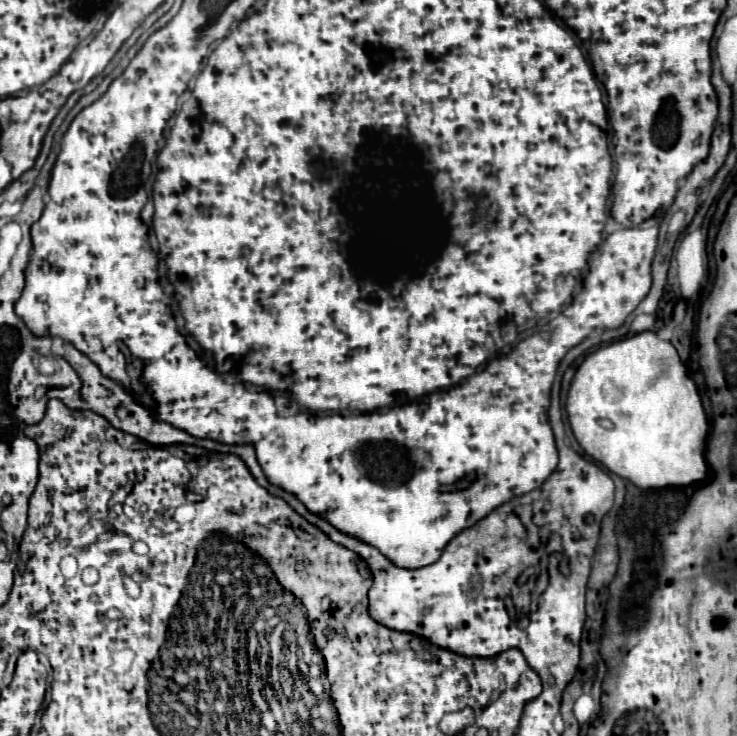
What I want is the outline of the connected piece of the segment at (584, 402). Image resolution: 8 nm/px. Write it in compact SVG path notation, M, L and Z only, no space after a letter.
M640 332L610 342L588 354L574 374L568 400L568 422L582 450L610 472L630 480L642 490L688 486L706 478L704 446L708 436L708 420L694 380L688 376L676 348L658 340L654 332Z

